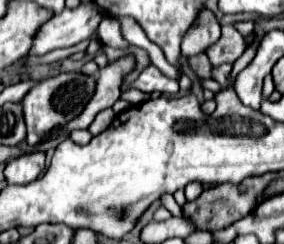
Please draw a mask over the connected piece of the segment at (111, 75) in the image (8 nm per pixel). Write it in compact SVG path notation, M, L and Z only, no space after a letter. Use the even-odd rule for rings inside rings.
M126 53L124 57L108 63L106 67L102 67L98 71L98 83L96 83L94 97L90 99L90 103L86 105L84 113L78 119L74 119L72 123L68 123L68 127L60 129L60 135L68 135L74 129L88 129L88 125L94 121L94 117L96 117L98 111L112 107L120 99L120 95L122 95L124 77L134 67L136 67L136 59L130 53Z

